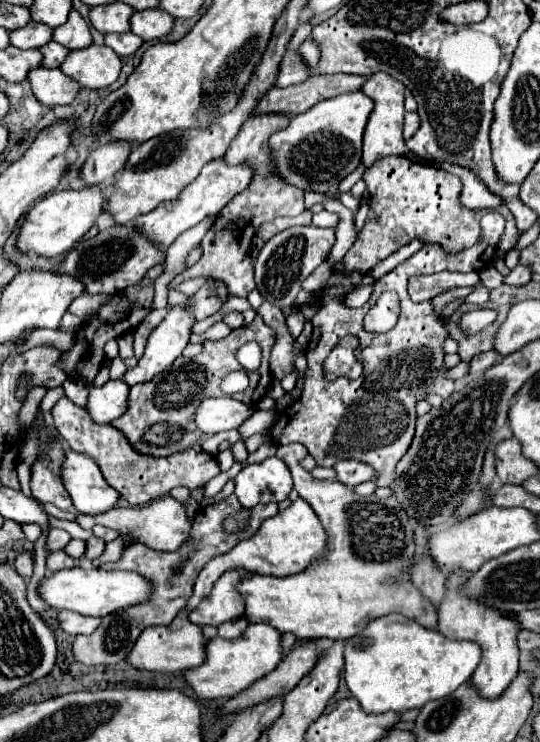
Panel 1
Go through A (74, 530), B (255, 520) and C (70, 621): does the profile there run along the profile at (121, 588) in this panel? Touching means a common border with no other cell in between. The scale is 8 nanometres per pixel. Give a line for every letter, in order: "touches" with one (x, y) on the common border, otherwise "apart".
A: apart
B: touches (136, 603)
C: touches (78, 613)

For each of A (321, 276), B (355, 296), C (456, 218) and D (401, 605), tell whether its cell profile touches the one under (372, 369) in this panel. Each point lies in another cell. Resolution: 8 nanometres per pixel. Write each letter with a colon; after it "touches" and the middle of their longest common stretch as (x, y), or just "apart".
A: touches (311, 292)
B: touches (360, 305)
C: touches (330, 298)
D: touches (299, 443)

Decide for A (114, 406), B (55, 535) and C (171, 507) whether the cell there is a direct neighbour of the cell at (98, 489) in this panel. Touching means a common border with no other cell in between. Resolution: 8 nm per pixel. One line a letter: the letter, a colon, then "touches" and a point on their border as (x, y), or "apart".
A: apart
B: apart
C: touches (96, 513)

